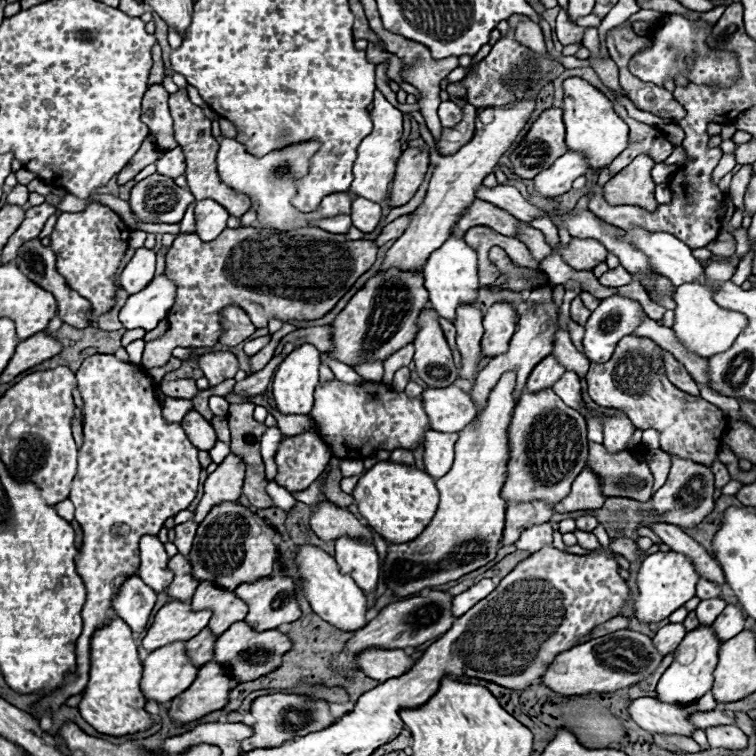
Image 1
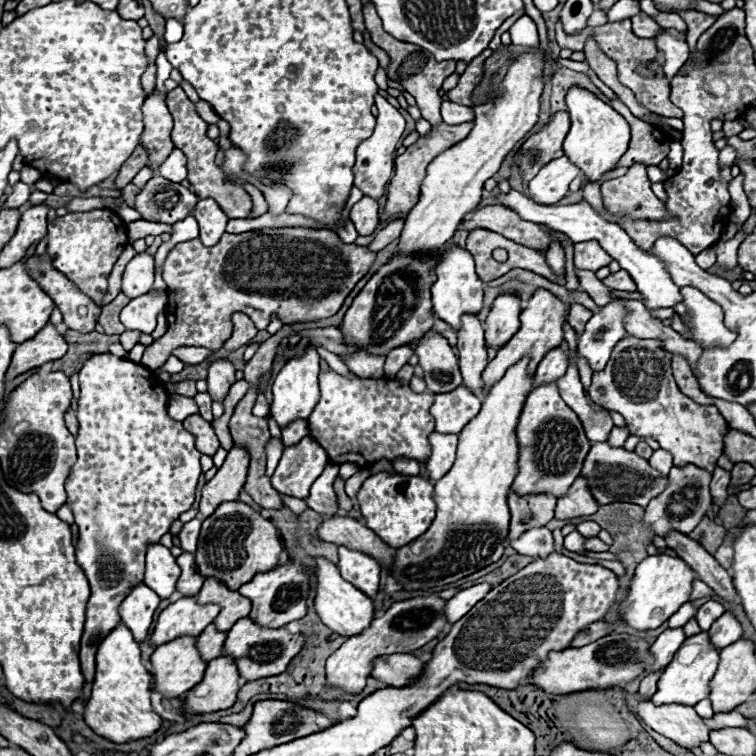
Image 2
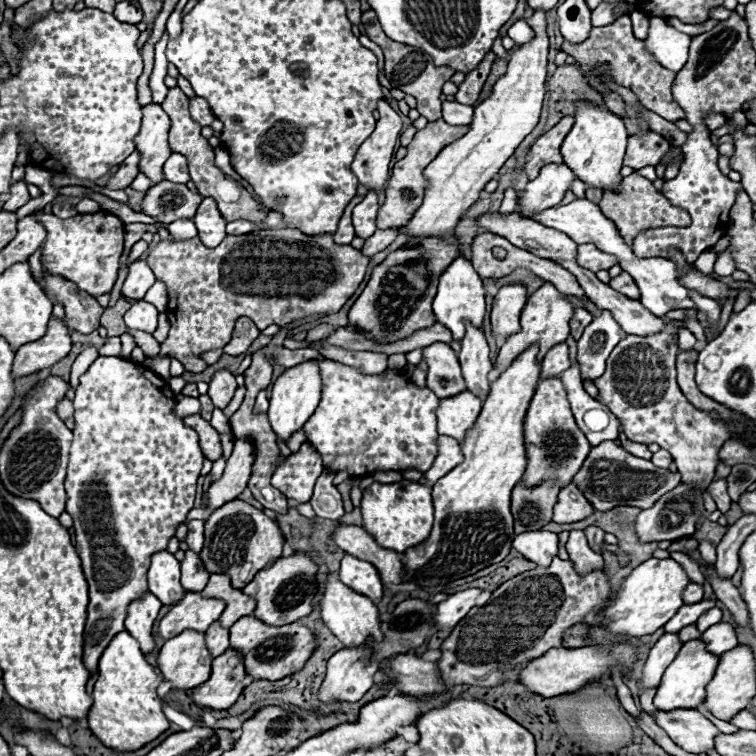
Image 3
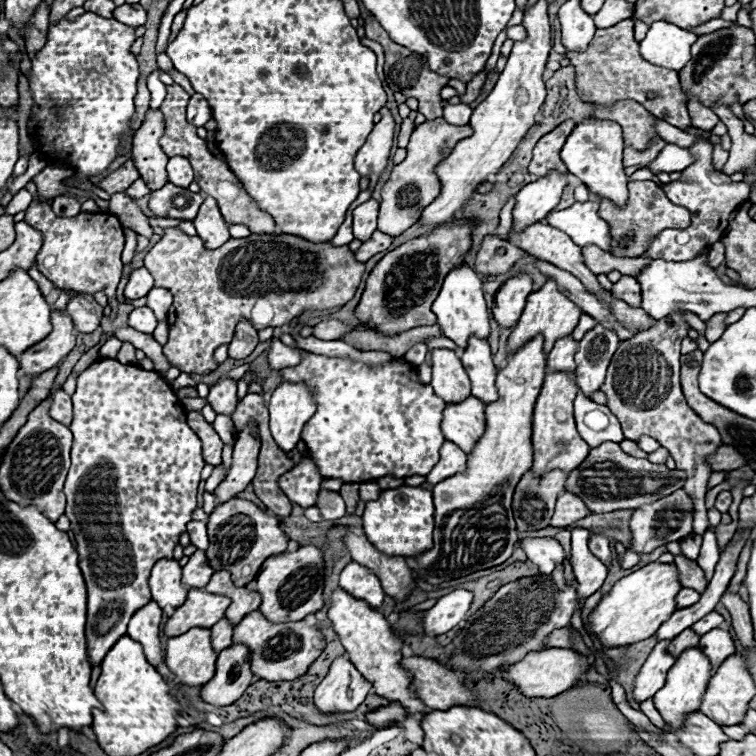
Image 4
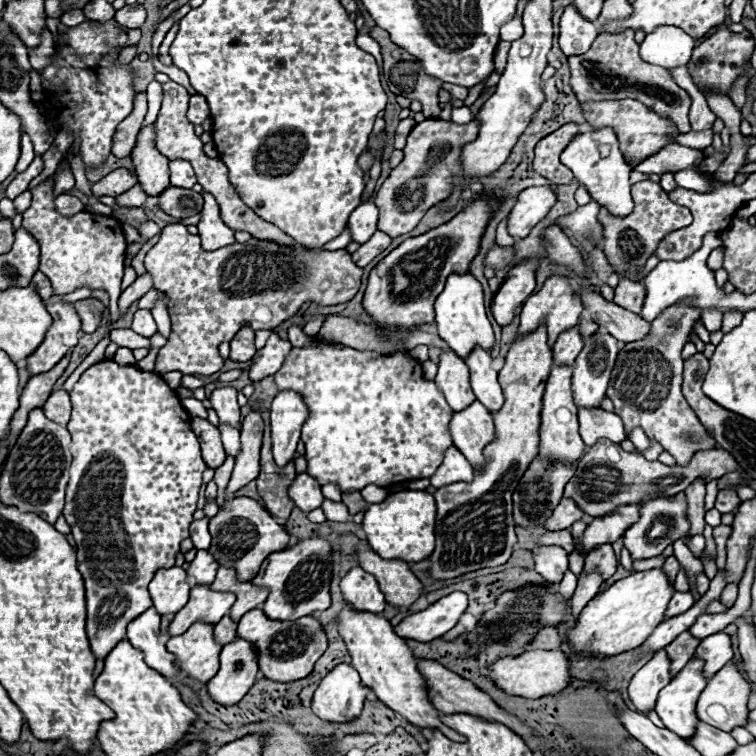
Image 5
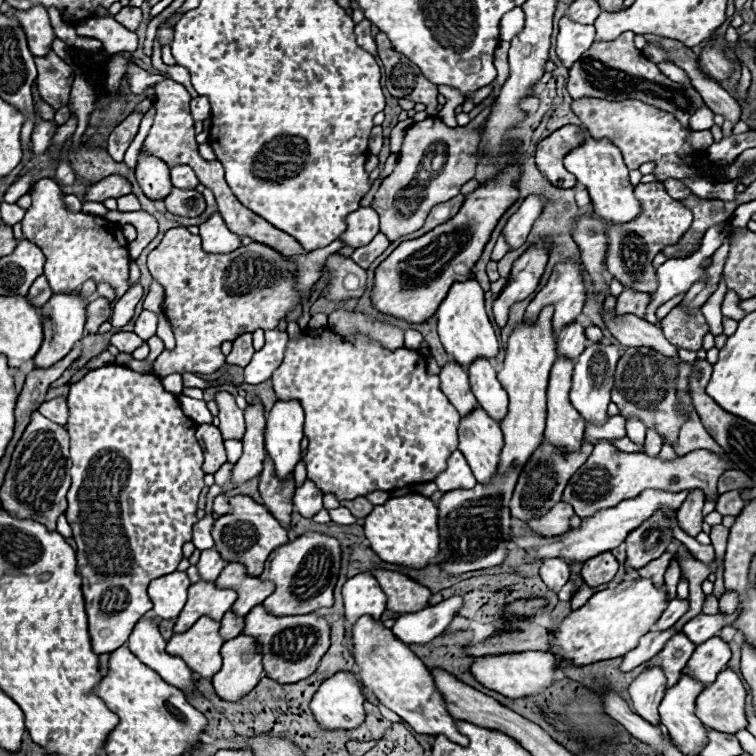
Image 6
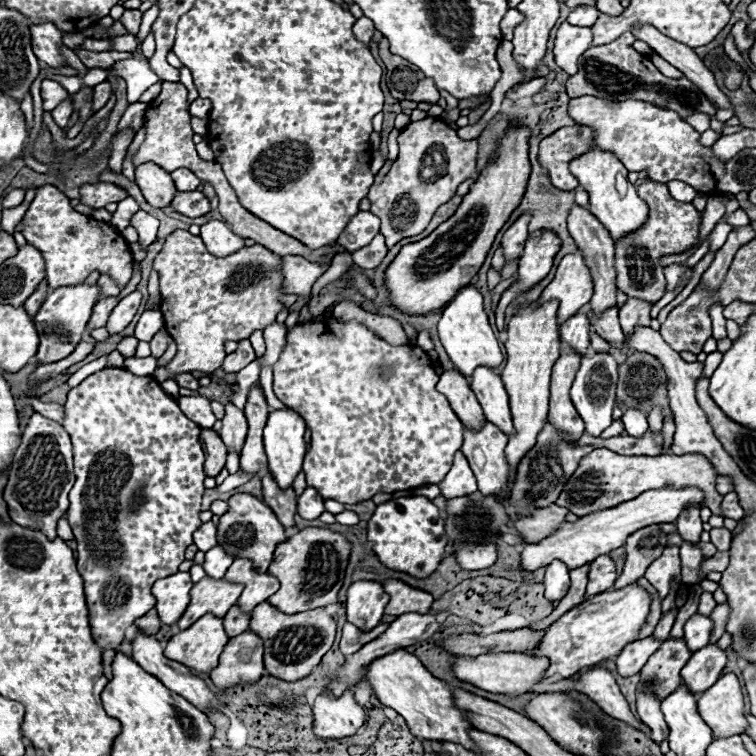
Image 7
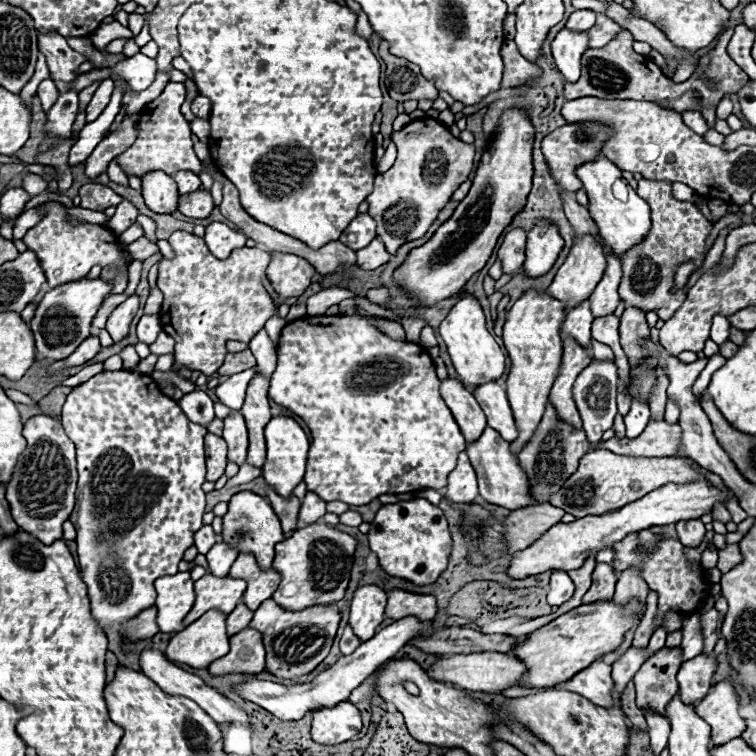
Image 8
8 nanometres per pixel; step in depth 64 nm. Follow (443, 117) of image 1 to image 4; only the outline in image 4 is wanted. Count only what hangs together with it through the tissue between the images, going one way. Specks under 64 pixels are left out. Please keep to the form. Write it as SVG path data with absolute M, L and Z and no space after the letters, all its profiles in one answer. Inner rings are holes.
M446 104L444 106L444 120L456 126L464 126L470 122L472 108L468 104Z

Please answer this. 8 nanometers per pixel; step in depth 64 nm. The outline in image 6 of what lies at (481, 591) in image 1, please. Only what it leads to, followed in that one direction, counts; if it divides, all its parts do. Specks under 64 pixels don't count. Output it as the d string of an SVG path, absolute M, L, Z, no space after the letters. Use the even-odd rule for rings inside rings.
M452 596L438 606L428 606L412 614L402 614L396 618L392 634L406 644L426 644L448 628L460 606L462 600L458 596Z

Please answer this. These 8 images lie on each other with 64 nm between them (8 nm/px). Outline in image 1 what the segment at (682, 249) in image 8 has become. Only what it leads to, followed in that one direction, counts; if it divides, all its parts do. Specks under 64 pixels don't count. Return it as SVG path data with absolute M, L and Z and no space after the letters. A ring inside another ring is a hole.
M638 156L622 172L604 184L604 198L612 206L640 206L642 210L656 210L654 182L650 178L654 162L648 156Z

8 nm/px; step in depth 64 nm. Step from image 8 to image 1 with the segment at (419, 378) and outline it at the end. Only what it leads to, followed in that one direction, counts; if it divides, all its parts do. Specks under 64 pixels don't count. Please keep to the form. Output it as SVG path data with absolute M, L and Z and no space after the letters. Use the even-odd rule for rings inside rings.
M336 378L330 384L318 384L312 418L332 456L342 460L364 460L380 450L394 452L396 448L412 452L424 444L424 434L430 428L420 396L412 398L406 396L406 392L394 392L392 386L382 382L346 384Z

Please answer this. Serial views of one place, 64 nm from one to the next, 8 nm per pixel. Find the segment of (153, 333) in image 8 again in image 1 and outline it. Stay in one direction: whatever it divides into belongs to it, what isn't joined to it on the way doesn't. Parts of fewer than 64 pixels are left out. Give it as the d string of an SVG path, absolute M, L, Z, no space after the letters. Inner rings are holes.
M166 274L156 276L140 294L134 294L126 300L120 310L120 322L126 330L144 328L146 332L154 330L168 310L174 304L176 286L166 278Z

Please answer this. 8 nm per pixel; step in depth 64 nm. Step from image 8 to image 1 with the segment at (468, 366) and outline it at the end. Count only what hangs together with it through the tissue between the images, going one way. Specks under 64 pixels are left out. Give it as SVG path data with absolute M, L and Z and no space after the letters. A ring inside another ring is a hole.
M454 236L446 240L438 250L430 254L424 266L424 278L426 278L426 290L430 294L430 304L438 312L438 316L454 322L456 306L462 304L476 304L478 300L478 268L476 268L476 252L464 242Z

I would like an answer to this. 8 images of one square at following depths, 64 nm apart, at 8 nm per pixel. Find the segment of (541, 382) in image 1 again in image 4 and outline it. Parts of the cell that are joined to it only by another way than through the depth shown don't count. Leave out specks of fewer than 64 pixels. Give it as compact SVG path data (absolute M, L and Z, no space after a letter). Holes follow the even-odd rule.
M564 336L560 338L554 348L550 350L548 354L548 372L556 372L556 370L574 370L576 364L574 364L574 354L578 350L578 342L570 336Z

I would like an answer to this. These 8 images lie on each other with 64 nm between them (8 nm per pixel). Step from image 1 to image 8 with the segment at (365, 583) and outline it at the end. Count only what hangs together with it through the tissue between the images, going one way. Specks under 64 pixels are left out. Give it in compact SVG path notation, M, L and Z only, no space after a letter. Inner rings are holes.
M360 586L354 592L350 606L350 626L354 634L364 642L372 638L384 620L386 594L378 586Z

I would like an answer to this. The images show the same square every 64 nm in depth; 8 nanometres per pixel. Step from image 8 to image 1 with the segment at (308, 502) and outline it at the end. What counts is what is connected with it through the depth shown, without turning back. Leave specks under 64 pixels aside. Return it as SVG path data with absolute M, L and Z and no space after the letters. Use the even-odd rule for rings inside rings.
M316 432L282 438L276 454L278 474L274 482L288 492L302 492L324 472L330 458L328 446Z

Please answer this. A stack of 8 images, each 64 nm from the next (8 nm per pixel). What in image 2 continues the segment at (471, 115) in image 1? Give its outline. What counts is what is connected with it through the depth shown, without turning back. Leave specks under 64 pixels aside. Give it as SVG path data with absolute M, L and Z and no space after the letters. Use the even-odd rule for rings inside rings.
M444 122L436 124L430 128L430 132L426 136L420 136L412 146L406 148L406 152L402 156L396 158L396 166L394 166L394 176L388 184L388 200L384 206L384 212L380 216L380 222L384 220L402 220L406 218L406 214L412 210L412 206L416 206L418 196L420 196L420 182L422 182L422 174L426 170L426 166L432 162L432 158L436 158L442 150L454 146L456 142L464 140L468 136L468 132L472 130L474 122L464 122L458 126L448 126Z

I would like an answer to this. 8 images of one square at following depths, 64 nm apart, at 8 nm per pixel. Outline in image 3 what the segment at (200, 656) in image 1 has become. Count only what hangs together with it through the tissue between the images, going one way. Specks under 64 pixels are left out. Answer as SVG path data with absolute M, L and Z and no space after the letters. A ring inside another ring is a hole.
M214 622L208 630L206 630L206 646L212 654L212 658L220 656L222 652L226 652L230 646L228 646L228 630L224 630L220 626L220 622Z

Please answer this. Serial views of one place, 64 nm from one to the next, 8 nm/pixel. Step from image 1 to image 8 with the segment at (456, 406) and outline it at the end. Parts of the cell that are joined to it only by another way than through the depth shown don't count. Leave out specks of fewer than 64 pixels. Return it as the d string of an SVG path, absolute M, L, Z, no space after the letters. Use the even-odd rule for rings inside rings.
M486 428L476 442L466 446L466 452L478 474L480 496L486 502L508 508L508 510L536 506L536 500L532 498L532 490L528 490L528 476L524 474L522 466L518 464L518 458L510 452L510 444L506 440L502 440L502 436L496 430Z

